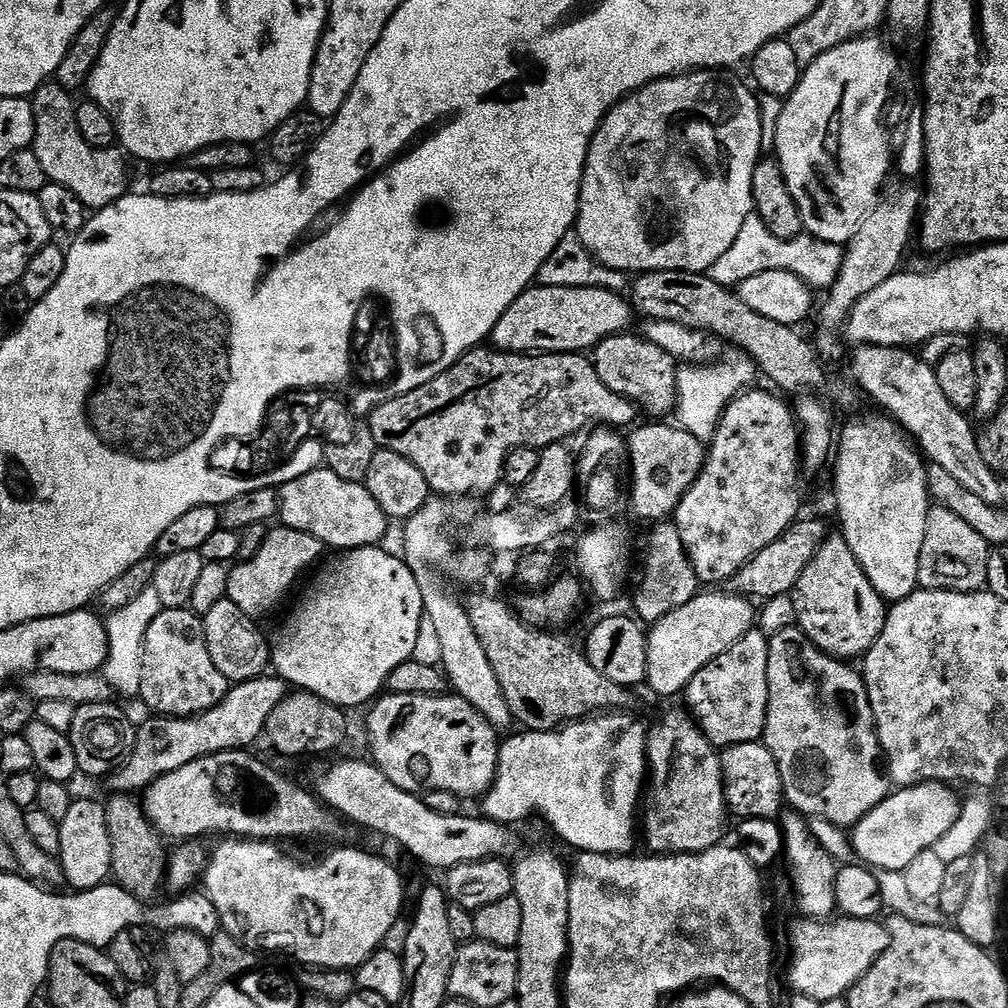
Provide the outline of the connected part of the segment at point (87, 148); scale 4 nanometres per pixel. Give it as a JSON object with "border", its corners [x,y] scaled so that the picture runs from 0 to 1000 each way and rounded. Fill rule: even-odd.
{"border":[[[46,81],[33,91],[30,102],[34,109],[34,137],[30,147],[34,157],[42,161],[49,180],[65,185],[88,208],[108,206],[122,194],[128,193],[127,163],[124,152],[118,146],[94,147],[81,137],[75,116],[76,100],[70,99],[68,88],[55,81]]]}

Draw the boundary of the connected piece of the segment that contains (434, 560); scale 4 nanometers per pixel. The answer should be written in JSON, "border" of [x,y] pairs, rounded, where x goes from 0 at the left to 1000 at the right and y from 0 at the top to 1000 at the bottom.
{"border":[[[426,494],[415,510],[400,517],[399,552],[419,585],[422,612],[433,622],[438,640],[437,659],[447,686],[466,696],[466,700],[470,700],[470,704],[474,704],[474,708],[478,708],[478,712],[482,712],[489,722],[499,724],[509,721],[510,715],[506,700],[502,700],[498,681],[494,681],[494,669],[490,669],[490,661],[486,661],[486,653],[482,653],[482,645],[478,637],[474,637],[474,629],[470,627],[470,617],[466,617],[461,596],[455,595],[440,576],[472,579],[484,571],[485,549],[479,543],[460,544],[455,548],[451,538],[444,533],[444,523],[452,516],[452,500],[453,497],[448,494]]]}

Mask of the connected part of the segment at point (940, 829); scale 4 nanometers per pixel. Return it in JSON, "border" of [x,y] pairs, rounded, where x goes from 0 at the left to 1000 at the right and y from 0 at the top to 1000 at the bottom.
{"border":[[[930,776],[908,778],[905,782],[893,782],[886,785],[880,794],[876,794],[871,800],[863,803],[850,815],[849,820],[844,822],[845,841],[854,849],[850,850],[866,863],[882,861],[889,867],[896,866],[897,861],[903,859],[903,855],[907,855],[907,851],[911,851],[911,847],[928,842],[931,831],[935,831],[935,827],[938,827],[938,823],[942,823],[942,819],[946,819],[952,807],[954,794],[951,789],[948,791],[948,786],[944,782],[947,781],[937,776]]]}

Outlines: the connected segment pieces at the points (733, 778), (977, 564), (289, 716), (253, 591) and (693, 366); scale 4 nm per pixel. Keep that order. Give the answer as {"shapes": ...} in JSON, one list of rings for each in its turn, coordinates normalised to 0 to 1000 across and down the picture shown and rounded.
{"shapes":[[[[756,736],[749,738],[729,738],[714,746],[716,768],[718,769],[718,791],[722,793],[723,803],[731,806],[731,811],[760,812],[770,813],[779,801],[776,768],[768,748]]],[[[936,502],[922,503],[919,514],[919,538],[915,538],[915,554],[911,554],[911,580],[923,585],[943,587],[970,587],[978,580],[978,558],[982,541],[946,510]]],[[[290,685],[268,708],[262,730],[278,750],[321,750],[340,740],[345,730],[345,710],[342,703],[315,692],[315,688]]],[[[274,522],[267,527],[264,538],[256,542],[256,550],[247,556],[238,556],[228,563],[226,594],[251,613],[266,611],[282,595],[282,590],[294,579],[294,574],[310,560],[308,533],[300,526]]],[[[729,351],[714,357],[711,361],[706,359],[683,359],[671,370],[671,403],[669,417],[676,425],[680,425],[688,435],[705,438],[710,430],[712,419],[724,403],[724,399],[735,389],[741,389],[752,377],[752,366],[743,353]]]]}

